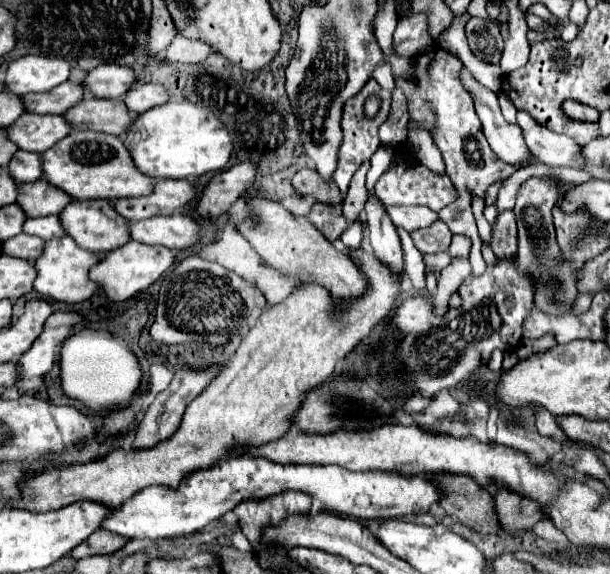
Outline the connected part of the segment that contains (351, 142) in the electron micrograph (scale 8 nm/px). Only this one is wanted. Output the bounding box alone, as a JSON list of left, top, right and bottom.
[332,78,390,194]

